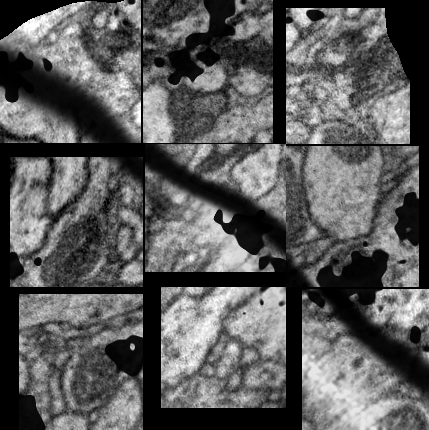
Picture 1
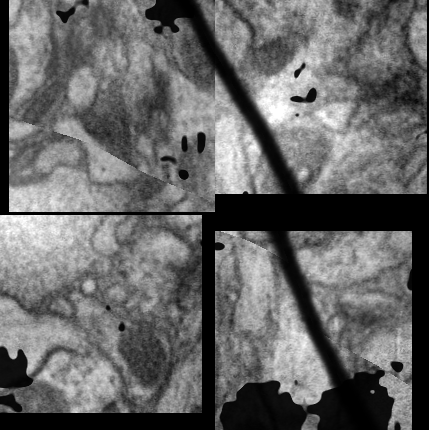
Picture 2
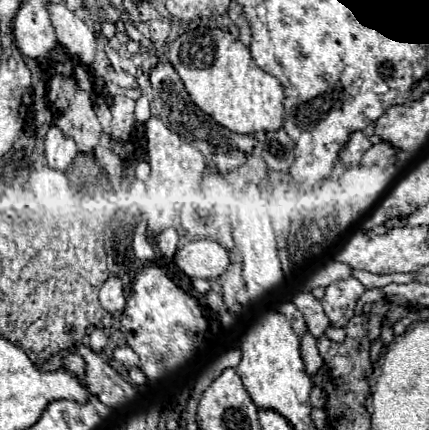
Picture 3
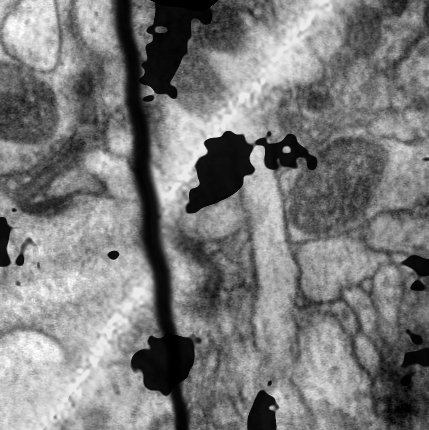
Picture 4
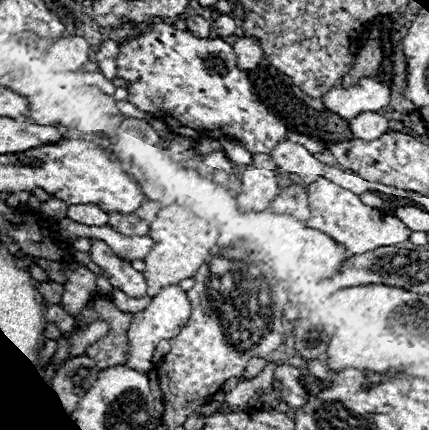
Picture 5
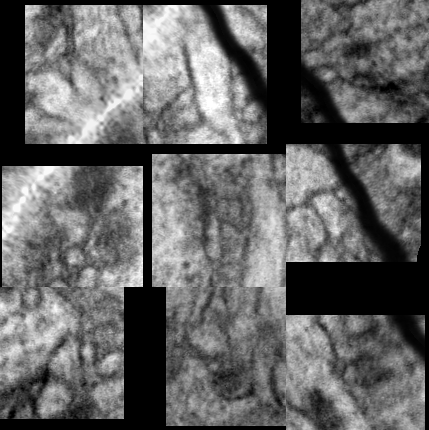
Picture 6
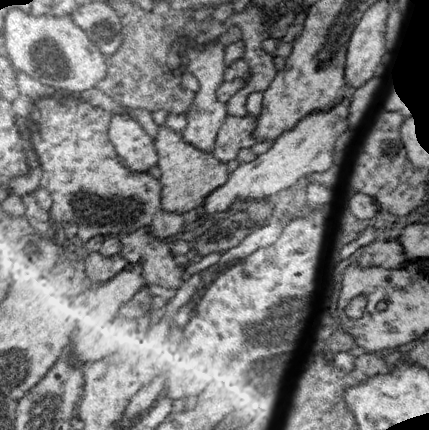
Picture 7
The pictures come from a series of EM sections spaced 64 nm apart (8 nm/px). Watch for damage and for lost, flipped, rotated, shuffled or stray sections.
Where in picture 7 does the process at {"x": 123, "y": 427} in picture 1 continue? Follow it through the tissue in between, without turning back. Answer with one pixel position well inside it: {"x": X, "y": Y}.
{"x": 367, "y": 43}

